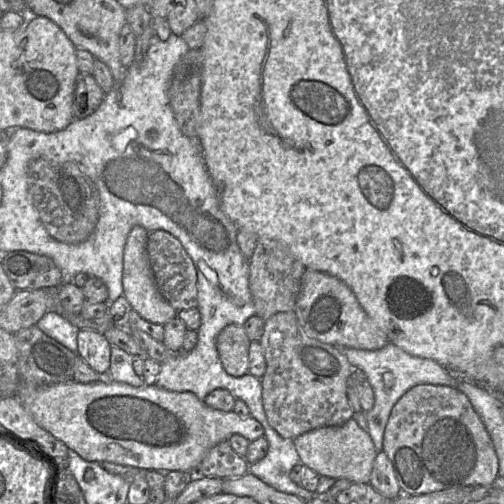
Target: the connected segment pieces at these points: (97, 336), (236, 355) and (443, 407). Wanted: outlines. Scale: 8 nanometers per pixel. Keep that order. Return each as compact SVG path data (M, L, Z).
M80 329L77 335L77 355L98 374L107 375L110 367L110 343L104 335L90 329Z
M227 325L216 338L216 347L227 374L239 377L249 372L250 339L243 325Z
M420 384L396 402L385 428L383 451L393 465L402 494L423 495L456 486L484 486L499 475L498 457L484 423L468 397L447 385Z

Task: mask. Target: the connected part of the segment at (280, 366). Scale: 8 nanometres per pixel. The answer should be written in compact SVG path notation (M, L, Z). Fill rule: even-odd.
M279 312L264 321L260 339L266 369L261 377L267 420L283 438L296 437L322 427L339 426L353 417L346 389L351 364L342 351L310 338L295 312Z

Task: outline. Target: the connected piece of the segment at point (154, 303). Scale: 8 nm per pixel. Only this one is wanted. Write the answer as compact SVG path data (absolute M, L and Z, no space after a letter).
M139 225L134 226L128 235L123 257L123 296L142 318L155 324L165 325L177 316L178 311L164 299L157 288L147 254L148 235L149 232Z

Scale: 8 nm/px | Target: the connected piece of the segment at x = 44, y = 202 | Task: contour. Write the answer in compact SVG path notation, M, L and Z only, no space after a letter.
M37 158L27 170L28 192L39 217L51 237L59 242L78 244L94 231L100 216L100 197L94 183L74 162Z

